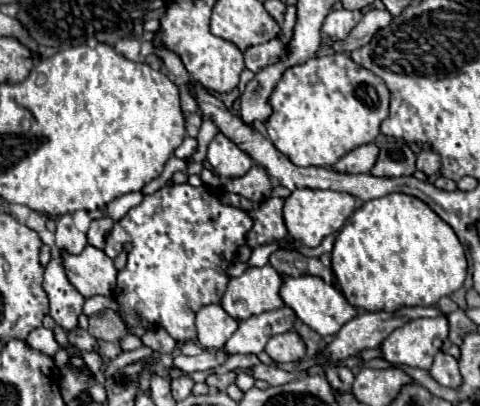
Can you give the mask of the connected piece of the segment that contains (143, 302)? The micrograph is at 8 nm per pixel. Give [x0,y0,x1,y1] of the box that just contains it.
[104,184,252,342]

